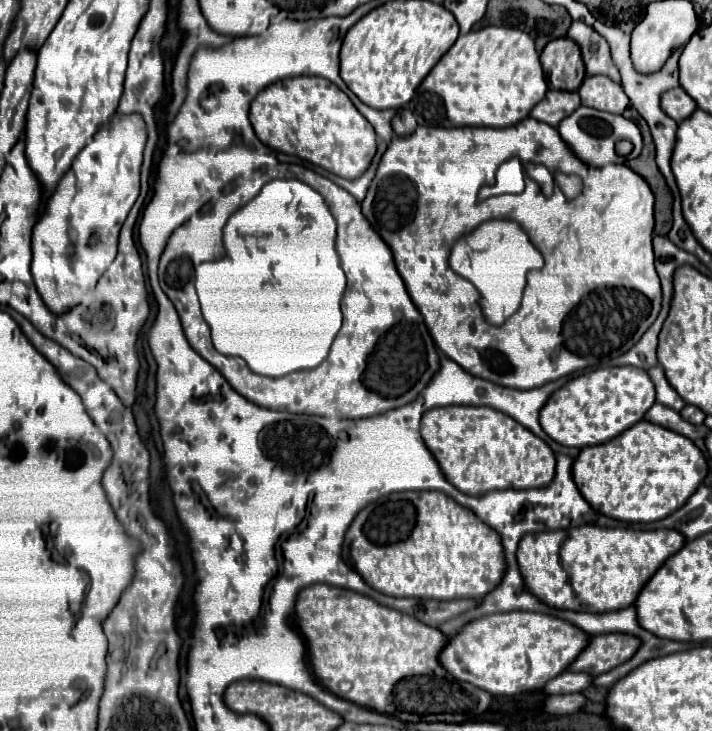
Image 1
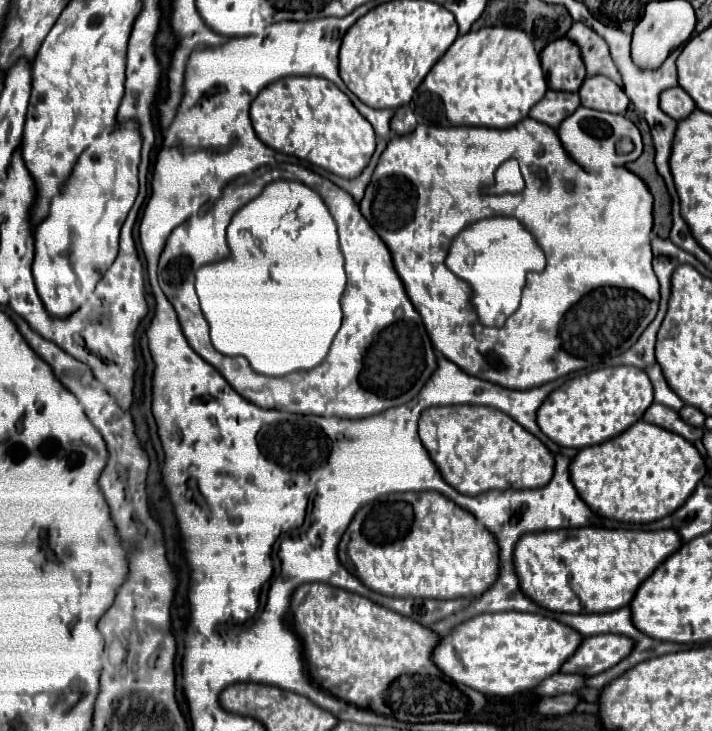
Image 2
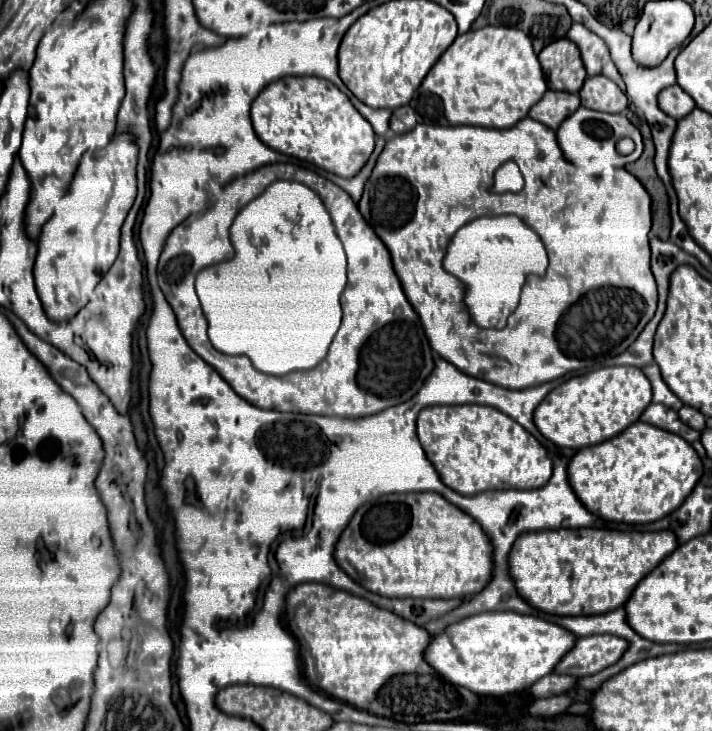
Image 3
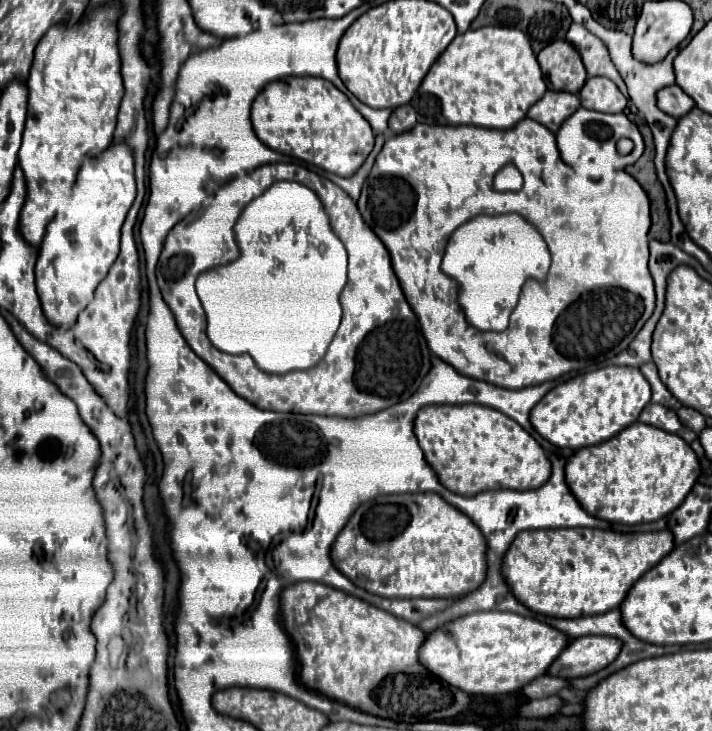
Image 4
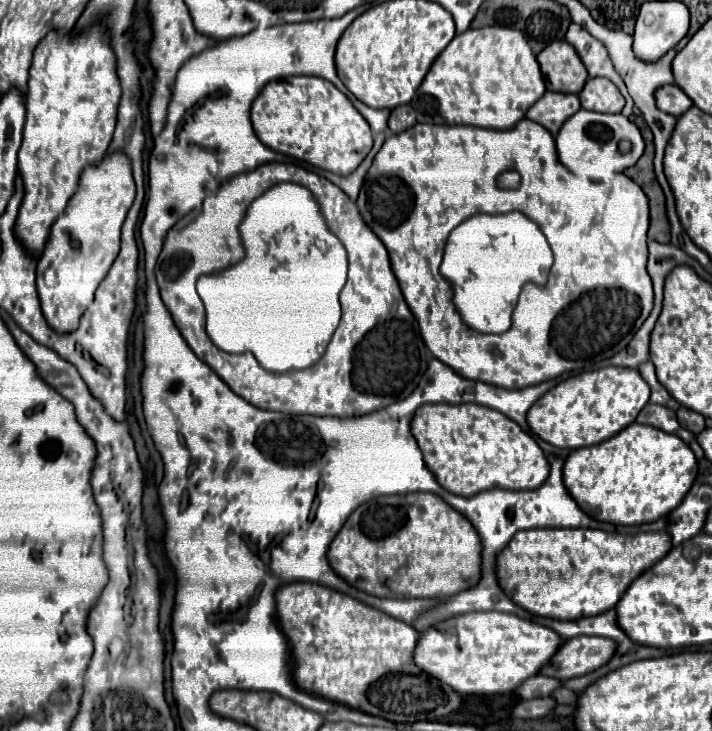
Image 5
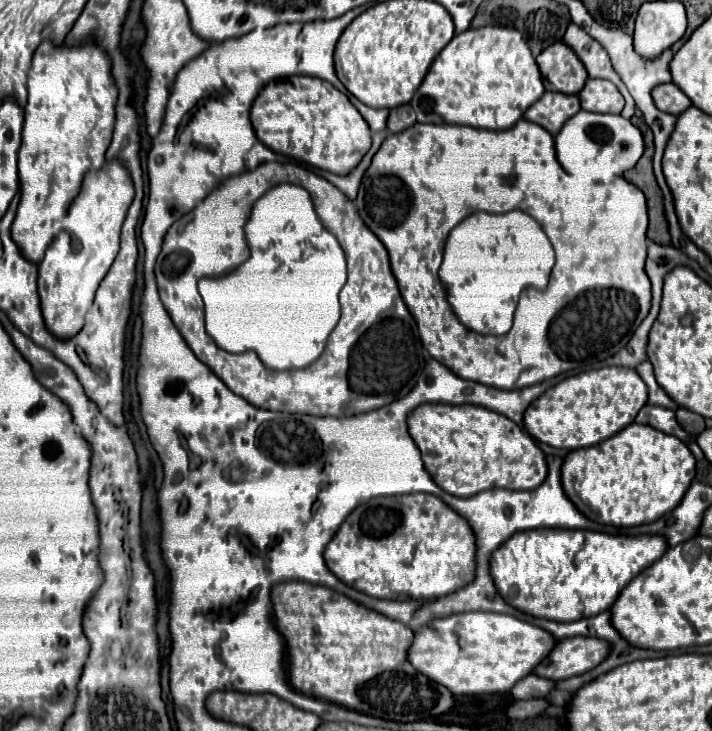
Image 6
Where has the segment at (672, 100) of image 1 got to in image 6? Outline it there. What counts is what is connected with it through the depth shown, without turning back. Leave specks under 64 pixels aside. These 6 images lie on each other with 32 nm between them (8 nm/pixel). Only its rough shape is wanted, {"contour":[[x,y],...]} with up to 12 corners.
{"contour":[[676,84],[652,90],[656,108],[678,116],[692,102]]}

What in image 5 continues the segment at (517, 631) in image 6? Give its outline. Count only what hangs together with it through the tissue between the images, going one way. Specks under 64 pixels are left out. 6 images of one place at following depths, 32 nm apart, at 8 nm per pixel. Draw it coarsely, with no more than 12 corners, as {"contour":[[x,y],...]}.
{"contour":[[504,612],[420,632],[414,664],[458,694],[506,694],[560,636]]}

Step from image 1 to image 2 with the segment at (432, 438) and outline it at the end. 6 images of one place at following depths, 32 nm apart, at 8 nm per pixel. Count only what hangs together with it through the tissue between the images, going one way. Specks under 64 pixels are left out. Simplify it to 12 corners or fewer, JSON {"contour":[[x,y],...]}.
{"contour":[[434,406],[418,434],[460,494],[540,488],[548,448],[490,406]]}

